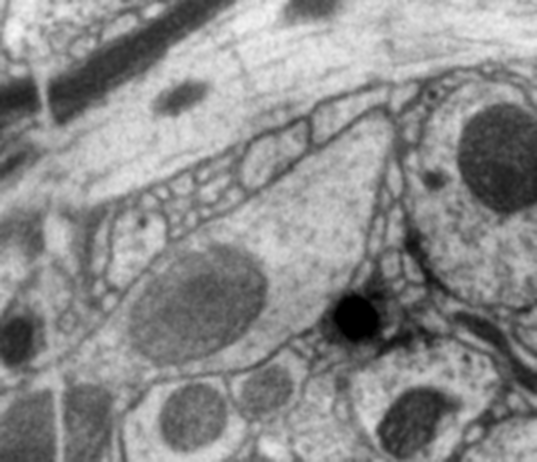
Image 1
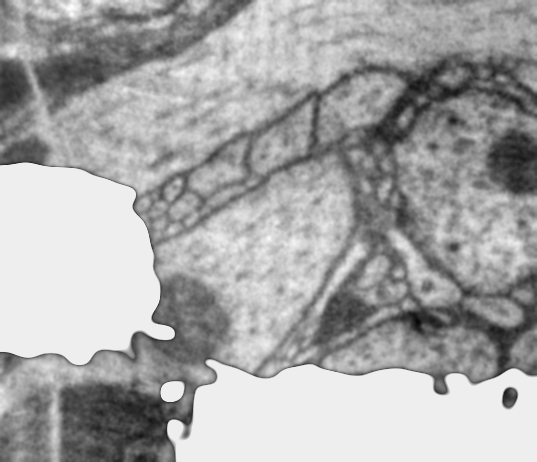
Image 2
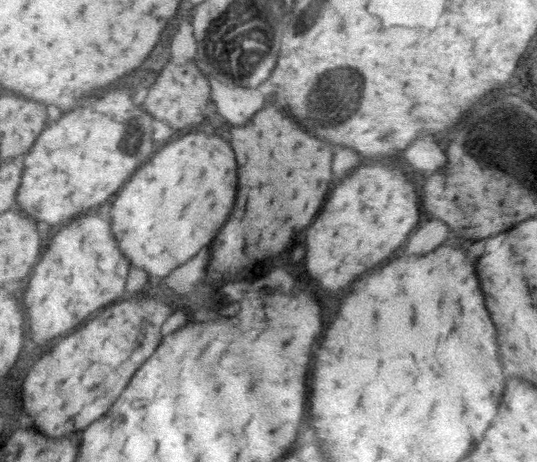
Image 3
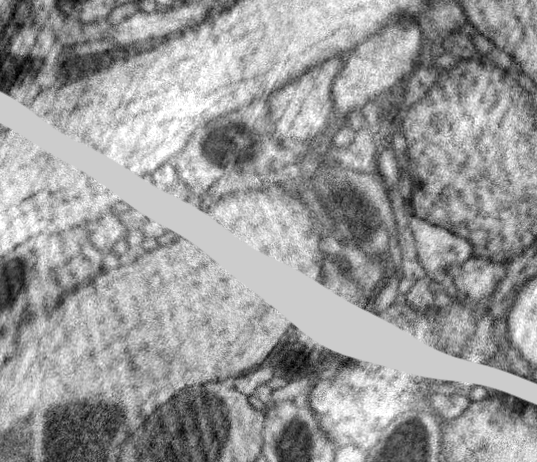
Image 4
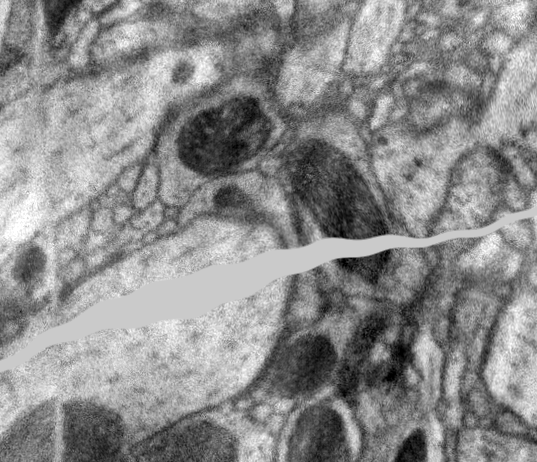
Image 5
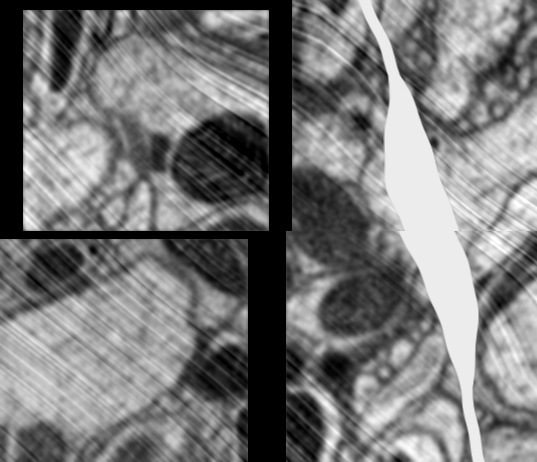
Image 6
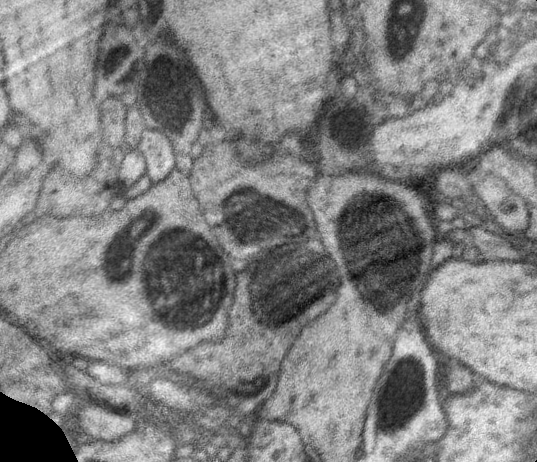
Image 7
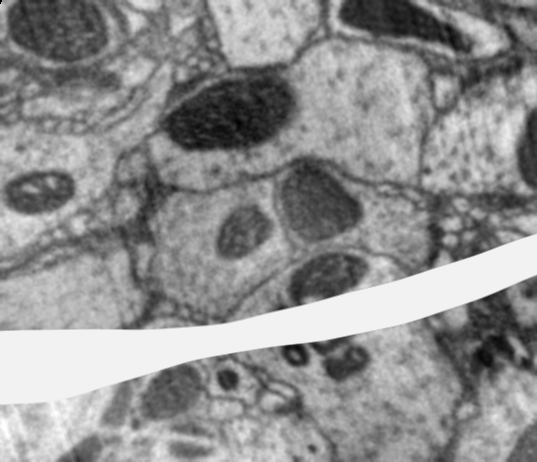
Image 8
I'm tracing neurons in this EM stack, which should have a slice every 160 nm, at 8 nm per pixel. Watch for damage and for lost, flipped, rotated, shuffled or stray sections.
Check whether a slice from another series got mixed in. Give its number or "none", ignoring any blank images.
3

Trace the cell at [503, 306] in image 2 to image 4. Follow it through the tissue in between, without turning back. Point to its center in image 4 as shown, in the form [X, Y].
[472, 276]

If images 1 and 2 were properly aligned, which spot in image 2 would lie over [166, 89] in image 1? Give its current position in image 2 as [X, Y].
[169, 100]

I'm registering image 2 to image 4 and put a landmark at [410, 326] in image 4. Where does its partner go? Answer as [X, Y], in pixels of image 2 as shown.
[397, 343]

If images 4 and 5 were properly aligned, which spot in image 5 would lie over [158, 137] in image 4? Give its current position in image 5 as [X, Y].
[148, 141]

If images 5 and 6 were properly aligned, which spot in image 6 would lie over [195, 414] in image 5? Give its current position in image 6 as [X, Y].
[148, 407]

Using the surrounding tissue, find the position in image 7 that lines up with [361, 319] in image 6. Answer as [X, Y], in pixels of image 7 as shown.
[393, 238]

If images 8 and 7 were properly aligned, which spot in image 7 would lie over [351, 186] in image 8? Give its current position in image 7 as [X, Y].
[289, 316]

